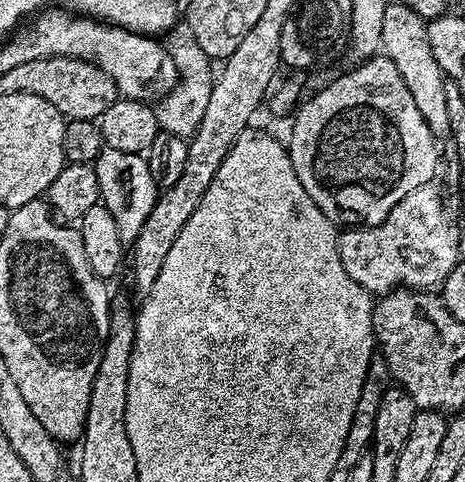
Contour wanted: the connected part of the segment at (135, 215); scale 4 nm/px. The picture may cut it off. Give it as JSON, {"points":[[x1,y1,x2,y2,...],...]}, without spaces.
{"points":[[104,148,94,166,95,173,98,174,100,201,117,223,118,238,122,239,125,246,130,246,138,238,138,233,142,230,143,223,154,208,154,202,160,193,157,183,152,178,147,159,142,154]]}

